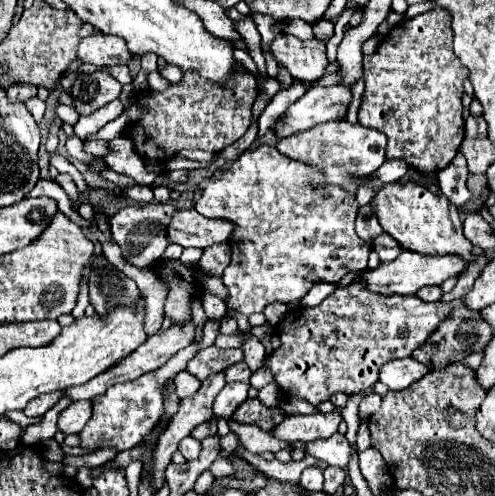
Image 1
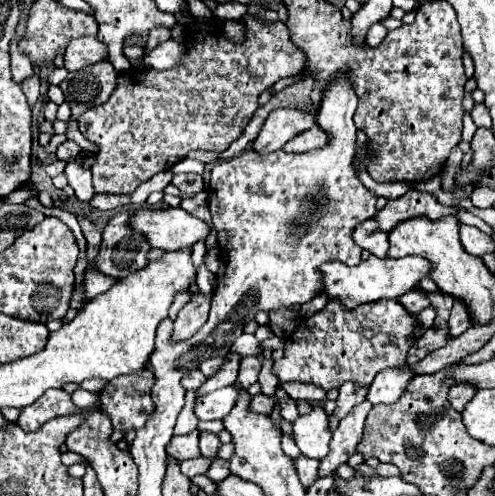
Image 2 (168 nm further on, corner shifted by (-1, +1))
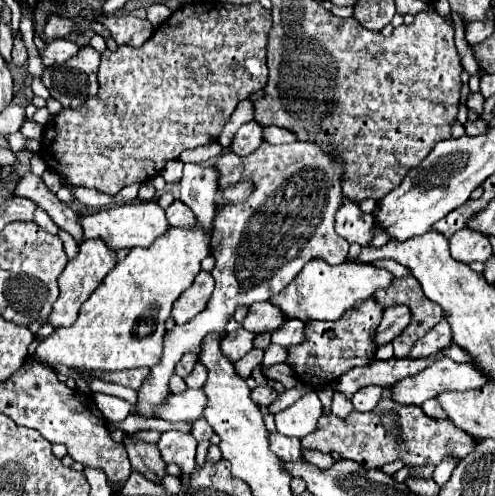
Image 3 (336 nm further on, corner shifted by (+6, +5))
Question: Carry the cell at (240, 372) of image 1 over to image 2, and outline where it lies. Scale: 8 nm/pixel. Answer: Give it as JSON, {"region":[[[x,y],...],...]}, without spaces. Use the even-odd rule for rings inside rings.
{"region":[[[243,357],[241,369],[239,369],[239,377],[237,377],[237,385],[247,389],[249,385],[257,383],[259,371],[261,371],[261,361],[257,357]]]}

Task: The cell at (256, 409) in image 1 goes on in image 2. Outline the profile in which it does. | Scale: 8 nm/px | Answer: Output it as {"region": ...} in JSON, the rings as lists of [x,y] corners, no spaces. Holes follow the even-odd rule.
{"region":[[[259,393],[257,397],[251,399],[251,409],[253,409],[253,411],[259,411],[259,413],[269,415],[269,413],[273,411],[273,407],[275,407],[275,399],[273,399],[273,397],[267,397],[267,395],[263,395],[263,393]]]}

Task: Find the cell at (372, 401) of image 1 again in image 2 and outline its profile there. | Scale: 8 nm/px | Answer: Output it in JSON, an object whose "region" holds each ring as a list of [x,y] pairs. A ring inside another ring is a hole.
{"region":[[[363,401],[359,407],[355,407],[355,411],[349,411],[341,419],[329,445],[331,451],[319,463],[319,477],[333,475],[335,469],[341,463],[347,463],[347,459],[355,453],[355,447],[363,435],[363,425],[365,425],[369,411],[371,411],[371,403]]]}

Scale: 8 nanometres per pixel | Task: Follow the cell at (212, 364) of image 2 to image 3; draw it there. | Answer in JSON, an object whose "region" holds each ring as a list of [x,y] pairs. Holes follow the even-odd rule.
{"region":[[[198,361],[196,367],[194,367],[194,371],[192,371],[192,375],[188,375],[184,381],[186,381],[186,385],[188,385],[190,389],[202,389],[204,383],[206,383],[206,377],[208,377],[208,371],[206,371],[206,367]]]}

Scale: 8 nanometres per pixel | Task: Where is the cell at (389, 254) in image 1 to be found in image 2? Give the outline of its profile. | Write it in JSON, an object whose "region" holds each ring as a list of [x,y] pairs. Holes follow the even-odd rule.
{"region":[[[371,217],[371,219],[365,219],[363,223],[359,223],[355,229],[353,229],[353,241],[367,249],[371,255],[379,257],[379,259],[385,259],[387,257],[387,249],[389,249],[389,239],[387,239],[387,233],[379,229],[379,223]]]}

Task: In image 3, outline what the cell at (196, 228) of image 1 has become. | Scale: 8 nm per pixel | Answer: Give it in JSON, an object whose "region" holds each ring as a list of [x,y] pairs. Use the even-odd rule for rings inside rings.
{"region":[[[142,201],[142,203],[128,203],[128,205],[114,205],[110,209],[98,211],[94,215],[86,215],[80,219],[84,227],[84,239],[104,239],[108,247],[124,249],[124,247],[150,247],[154,239],[168,231],[170,223],[166,219],[166,211],[156,201]]]}

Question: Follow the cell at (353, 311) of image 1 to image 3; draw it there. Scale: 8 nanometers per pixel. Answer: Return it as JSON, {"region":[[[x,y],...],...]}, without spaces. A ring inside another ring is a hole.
{"region":[[[368,299],[368,303],[360,303],[346,311],[340,319],[332,323],[306,323],[304,335],[306,339],[298,345],[288,347],[286,363],[292,367],[298,381],[318,389],[322,385],[330,385],[342,373],[350,371],[356,365],[368,365],[374,361],[376,343],[372,343],[372,335],[376,335],[376,327],[380,325],[384,307],[376,303],[376,299]]]}

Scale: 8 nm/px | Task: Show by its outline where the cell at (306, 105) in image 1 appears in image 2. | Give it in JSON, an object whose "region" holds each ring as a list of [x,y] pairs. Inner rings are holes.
{"region":[[[275,109],[267,115],[259,135],[253,141],[253,151],[271,153],[281,149],[295,133],[303,133],[315,125],[315,115],[299,115],[299,111]]]}

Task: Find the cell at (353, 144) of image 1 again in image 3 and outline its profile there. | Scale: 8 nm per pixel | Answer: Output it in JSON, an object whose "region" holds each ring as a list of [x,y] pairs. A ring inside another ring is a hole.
{"region":[[[264,127],[264,141],[272,143],[272,145],[294,143],[296,135],[292,135],[292,131],[286,131],[284,127]]]}

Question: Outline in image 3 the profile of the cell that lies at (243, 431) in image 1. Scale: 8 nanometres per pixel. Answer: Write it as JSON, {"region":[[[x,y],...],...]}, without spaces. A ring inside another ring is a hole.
{"region":[[[130,414],[124,421],[120,423],[109,423],[109,429],[120,429],[126,433],[135,433],[141,430],[157,430],[161,433],[169,430],[178,430],[184,433],[190,433],[192,430],[192,423],[190,422],[176,422],[171,423],[162,419],[146,419],[138,417],[138,415]]]}

